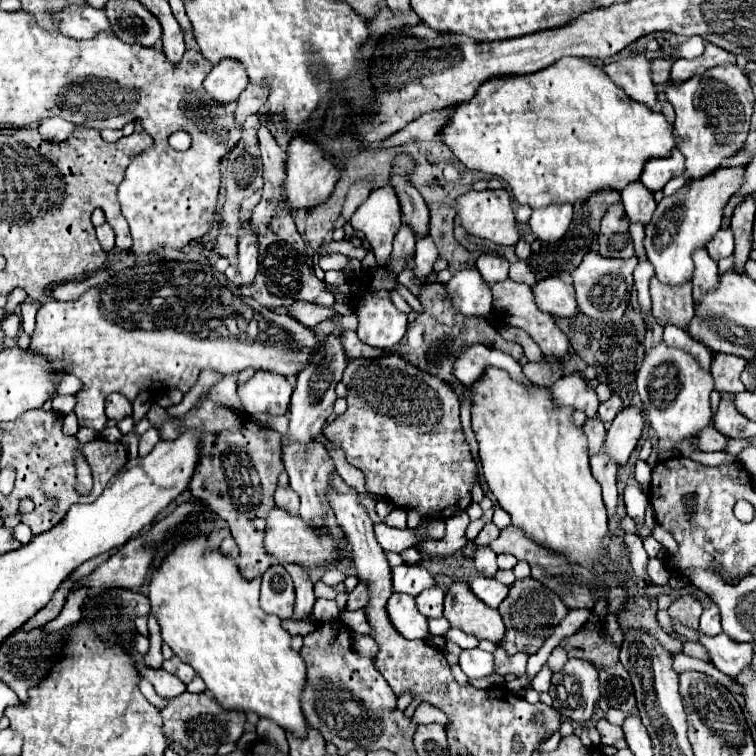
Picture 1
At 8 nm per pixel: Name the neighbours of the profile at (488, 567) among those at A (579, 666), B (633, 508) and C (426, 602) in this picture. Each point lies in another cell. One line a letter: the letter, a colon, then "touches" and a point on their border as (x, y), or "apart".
A: apart
B: apart
C: apart

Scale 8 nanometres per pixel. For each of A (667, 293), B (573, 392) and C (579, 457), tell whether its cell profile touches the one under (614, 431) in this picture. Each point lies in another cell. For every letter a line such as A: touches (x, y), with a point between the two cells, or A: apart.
A: apart
B: apart
C: apart

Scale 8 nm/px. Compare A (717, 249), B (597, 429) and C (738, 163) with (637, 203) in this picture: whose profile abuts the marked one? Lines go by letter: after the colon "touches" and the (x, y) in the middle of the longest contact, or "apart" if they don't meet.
A: apart
B: apart
C: touches (652, 215)

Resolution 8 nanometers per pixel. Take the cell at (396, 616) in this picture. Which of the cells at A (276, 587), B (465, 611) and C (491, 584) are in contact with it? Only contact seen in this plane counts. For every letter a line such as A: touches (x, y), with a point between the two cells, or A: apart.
A: apart
B: apart
C: apart

